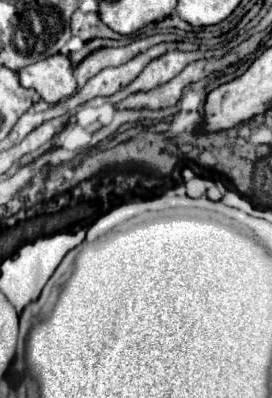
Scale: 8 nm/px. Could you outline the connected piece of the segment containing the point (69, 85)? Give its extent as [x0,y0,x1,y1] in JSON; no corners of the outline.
[17,54,77,104]

